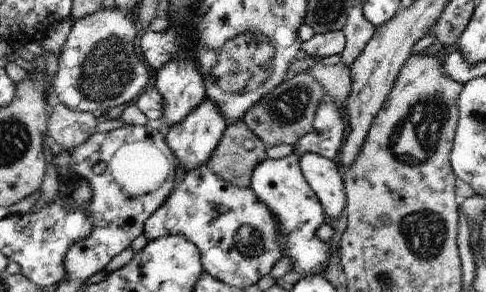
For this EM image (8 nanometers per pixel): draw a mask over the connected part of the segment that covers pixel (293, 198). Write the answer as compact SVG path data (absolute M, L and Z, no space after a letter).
M291 154L279 159L267 158L263 163L254 169L251 189L258 194L258 197L267 205L270 212L278 218L286 252L293 260L293 268L303 276L321 274L322 269L330 264L329 244L318 237L318 229L325 221L325 213L321 209L318 194L311 189L309 182L301 168L301 157L298 154Z

